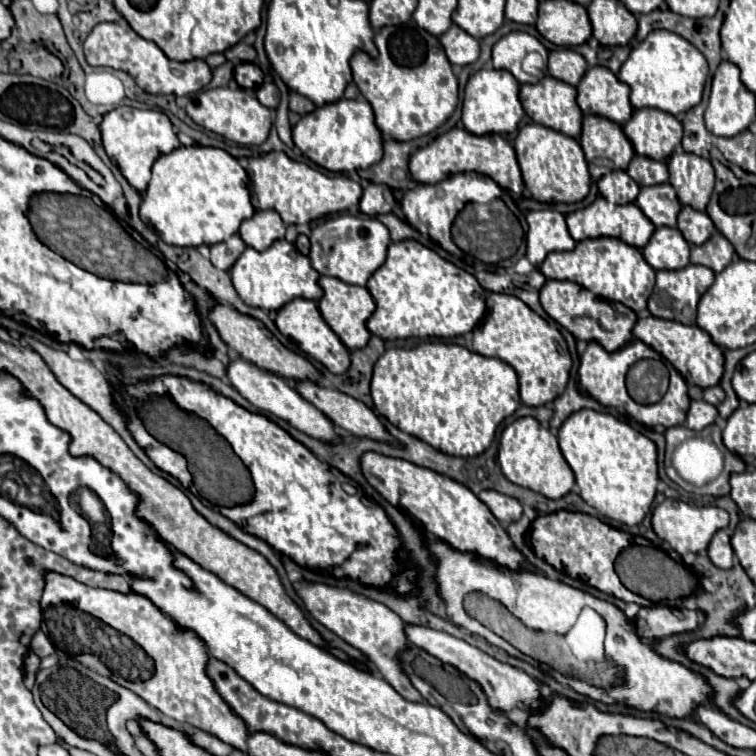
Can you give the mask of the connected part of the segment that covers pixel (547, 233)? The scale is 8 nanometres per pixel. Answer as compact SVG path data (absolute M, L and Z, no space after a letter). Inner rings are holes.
M533 210L527 214L527 260L539 268L545 256L553 250L573 250L575 240L571 238L565 216L557 210Z

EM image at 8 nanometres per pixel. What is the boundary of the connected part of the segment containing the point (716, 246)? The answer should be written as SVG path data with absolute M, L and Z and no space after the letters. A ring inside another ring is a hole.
M717 230L711 234L709 242L701 246L691 246L691 262L703 264L713 272L721 272L731 262L733 254L735 254L733 244Z

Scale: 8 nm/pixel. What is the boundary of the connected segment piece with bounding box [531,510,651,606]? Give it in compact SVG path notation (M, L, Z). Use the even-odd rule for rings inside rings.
M569 510L539 516L531 524L531 542L533 542L535 554L539 558L543 558L545 562L549 562L553 568L557 568L573 578L579 578L579 580L587 582L589 586L593 586L605 594L611 594L623 602L635 602L639 606L649 606L651 602L647 602L639 594L629 592L621 584L621 580L615 572L615 558L627 546L631 546L631 540L633 540L631 534L605 524L595 516L581 514L581 512L569 512Z

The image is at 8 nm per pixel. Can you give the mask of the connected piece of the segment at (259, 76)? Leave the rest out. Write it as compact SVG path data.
M243 62L243 64L235 66L235 80L245 90L257 90L263 82L263 72L257 64Z

